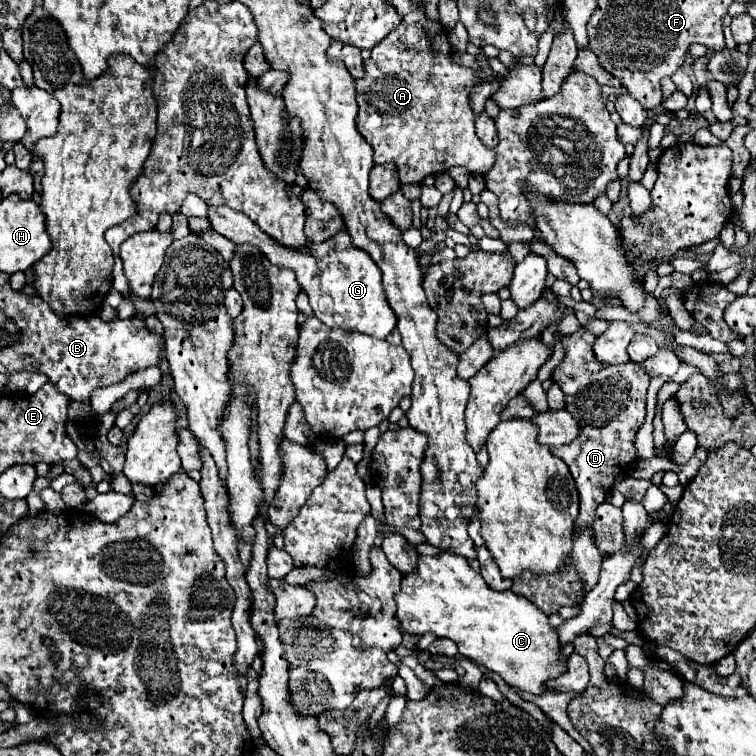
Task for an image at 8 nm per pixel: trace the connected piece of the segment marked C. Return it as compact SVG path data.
M441 552L437 556L419 556L415 574L407 574L401 580L401 590L395 594L397 600L397 618L405 632L423 636L425 632L433 632L435 636L451 638L459 654L485 666L491 672L497 672L507 684L521 688L531 694L543 694L545 680L555 678L565 668L565 658L559 656L559 640L555 638L555 630L551 630L547 616L527 598L517 596L515 592L497 592L493 590L483 576L467 562L465 556L453 552Z

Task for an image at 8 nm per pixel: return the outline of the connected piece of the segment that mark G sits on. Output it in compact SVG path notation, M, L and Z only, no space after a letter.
M223 206L209 208L209 220L213 230L223 234L231 242L251 244L259 248L269 258L271 264L281 268L291 268L297 274L297 282L301 284L301 288L309 294L309 304L315 316L323 324L331 328L363 332L379 340L387 338L387 334L391 334L393 328L397 326L397 316L391 310L383 290L381 270L375 266L373 258L367 252L351 246L351 238L345 230L325 240L321 246L317 246L317 250L313 248L313 244L303 246L303 250L301 248L297 250L297 248L279 244L277 240L267 236L263 230L259 230L259 226L251 218L247 218L241 212L235 212Z

